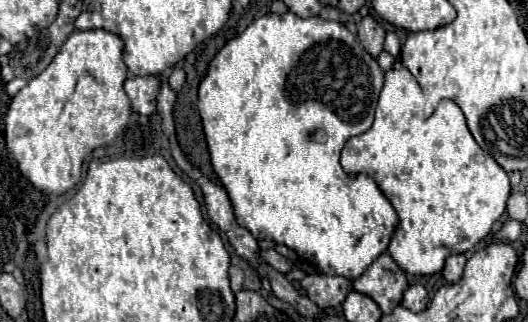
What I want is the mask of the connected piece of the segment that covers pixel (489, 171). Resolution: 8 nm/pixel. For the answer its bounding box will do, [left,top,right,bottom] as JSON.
[340,59,510,275]

